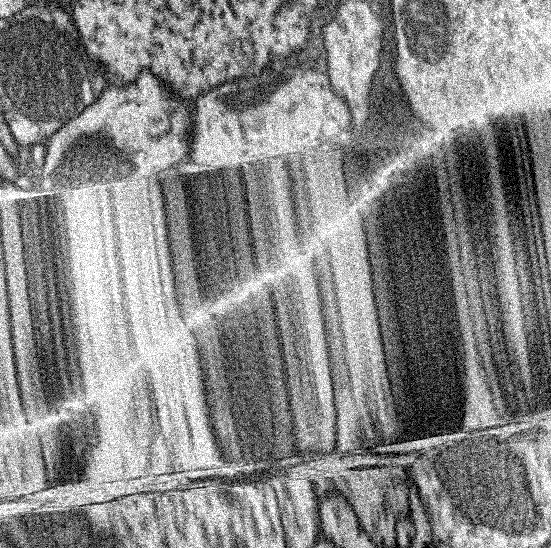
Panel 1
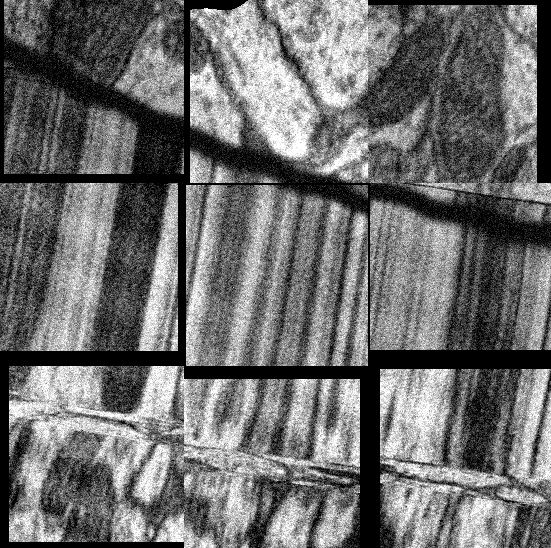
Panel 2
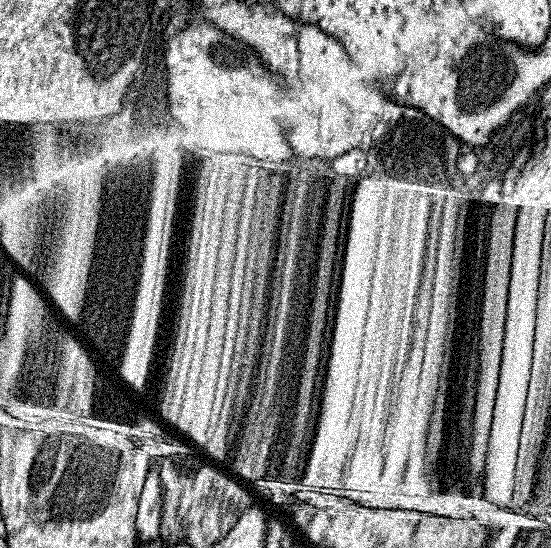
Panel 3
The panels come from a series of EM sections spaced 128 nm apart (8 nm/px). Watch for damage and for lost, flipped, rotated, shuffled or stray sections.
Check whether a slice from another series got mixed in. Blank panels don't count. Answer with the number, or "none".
none

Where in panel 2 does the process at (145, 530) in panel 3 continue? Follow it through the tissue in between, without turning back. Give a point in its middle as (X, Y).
(147, 487)

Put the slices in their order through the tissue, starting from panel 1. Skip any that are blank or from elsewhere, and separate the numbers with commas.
1, 3, 2

